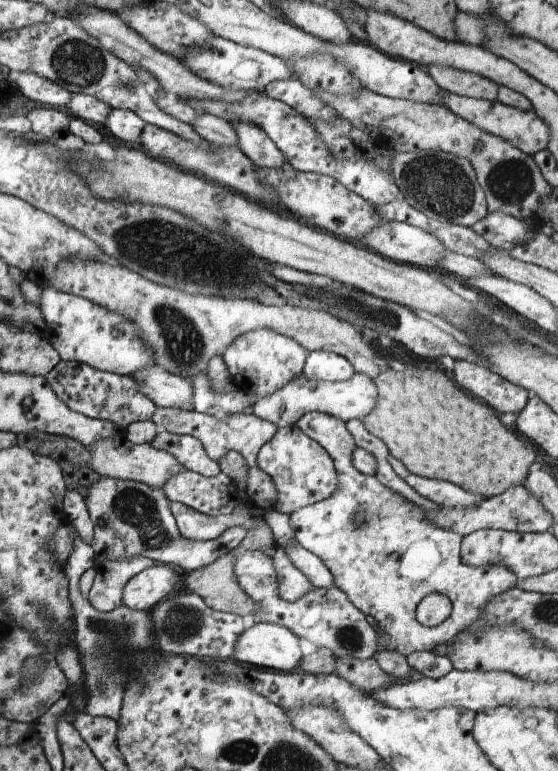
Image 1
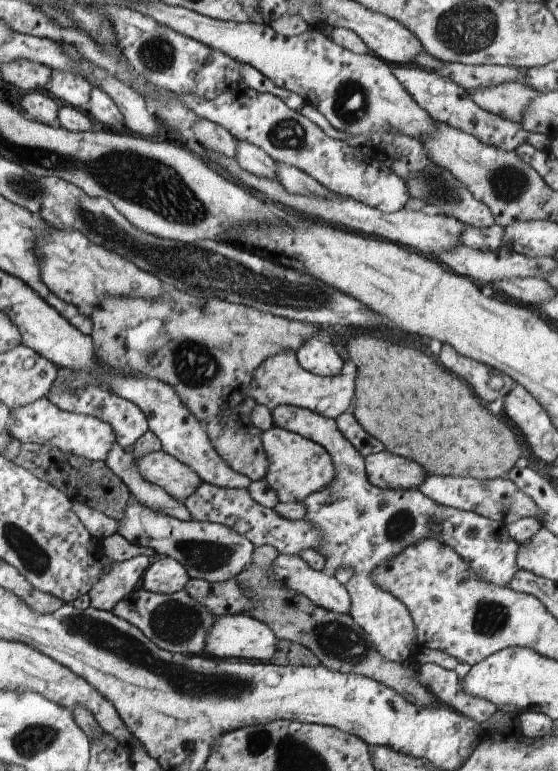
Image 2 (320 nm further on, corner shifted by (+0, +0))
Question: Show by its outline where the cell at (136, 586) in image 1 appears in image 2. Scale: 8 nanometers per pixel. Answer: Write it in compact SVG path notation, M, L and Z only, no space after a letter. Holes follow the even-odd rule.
M155 557L145 571L141 587L148 592L176 593L183 590L190 576L184 566L171 557Z

